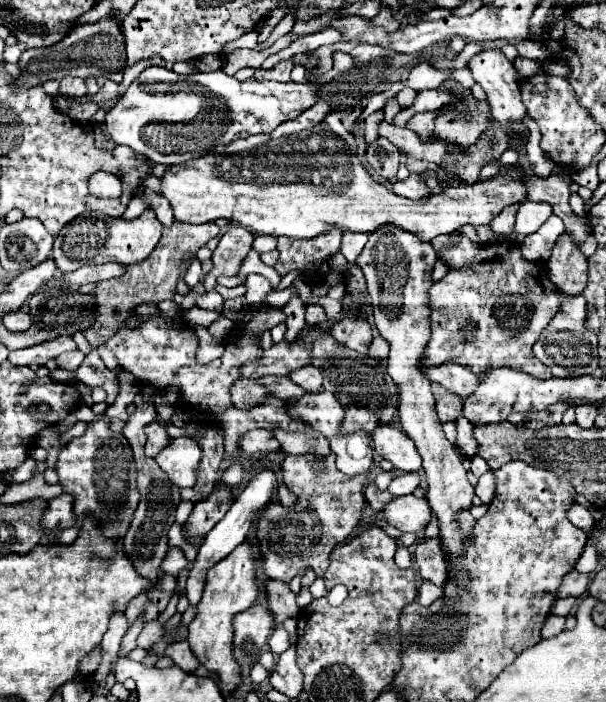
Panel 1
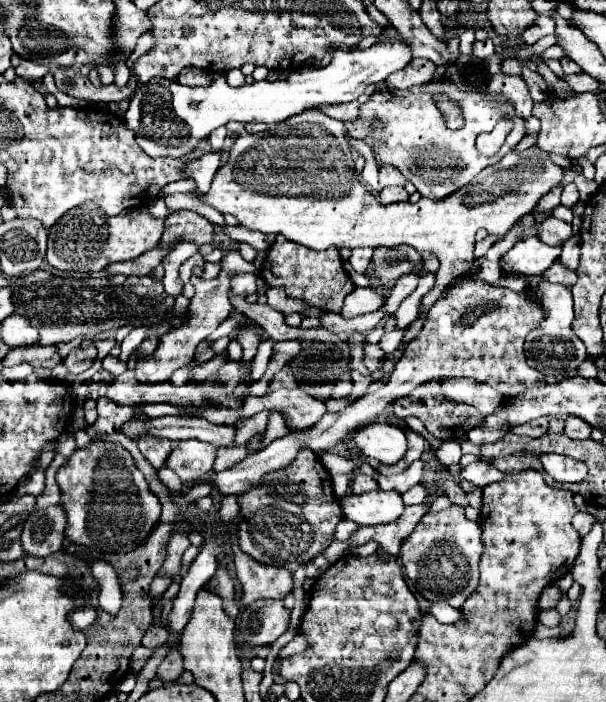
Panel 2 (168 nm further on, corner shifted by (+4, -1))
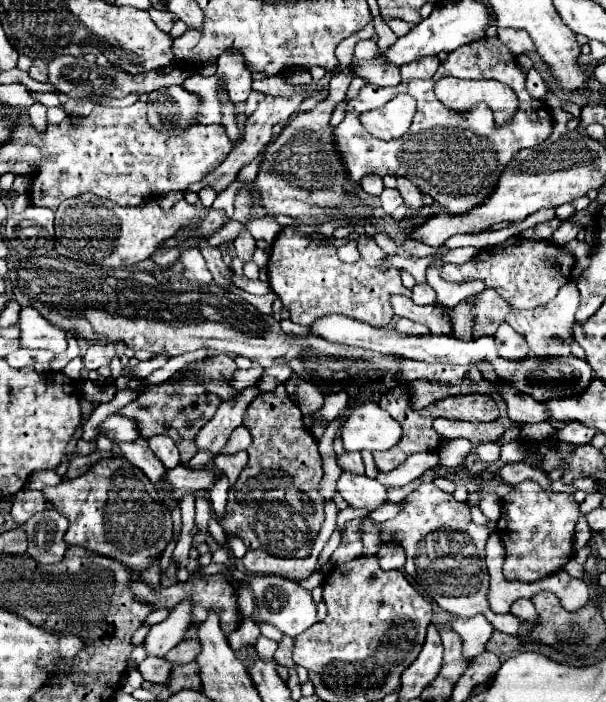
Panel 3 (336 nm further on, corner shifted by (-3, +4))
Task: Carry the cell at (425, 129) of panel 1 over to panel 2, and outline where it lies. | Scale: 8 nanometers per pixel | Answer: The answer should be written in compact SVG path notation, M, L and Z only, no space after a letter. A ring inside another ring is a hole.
M445 80L413 86L409 90L397 90L397 88L379 90L371 96L367 104L361 106L359 118L361 118L359 122L347 122L345 132L353 138L363 138L375 150L377 164L393 164L403 172L403 176L409 182L415 184L421 196L431 200L441 200L457 192L461 186L469 184L483 168L501 160L525 136L523 120L515 116L513 106L507 104L505 98L497 96L495 100L489 100L479 94L463 94L459 90L453 90L453 86L447 84ZM445 90L449 90L447 94L451 102L457 104L465 120L463 128L459 130L449 130L445 126L445 116L437 108L437 102L433 100L437 94L445 94ZM503 114L513 122L513 130L509 132L501 150L495 156L487 158L475 150L475 138L481 132L485 132L485 124L497 124L497 116ZM377 142L381 142L383 146L377 146Z

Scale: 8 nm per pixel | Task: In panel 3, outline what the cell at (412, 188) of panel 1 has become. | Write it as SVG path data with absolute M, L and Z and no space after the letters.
M384 189L380 195L380 207L384 209L386 215L390 215L396 207L402 205L402 197L398 193L398 189Z

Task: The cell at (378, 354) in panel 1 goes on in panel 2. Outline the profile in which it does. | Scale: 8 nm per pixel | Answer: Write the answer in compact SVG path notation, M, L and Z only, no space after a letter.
M401 330L387 332L387 334L383 334L383 338L381 338L379 346L383 348L383 352L385 352L385 354L393 354L393 352L399 348L401 338L403 338L403 332L401 332Z

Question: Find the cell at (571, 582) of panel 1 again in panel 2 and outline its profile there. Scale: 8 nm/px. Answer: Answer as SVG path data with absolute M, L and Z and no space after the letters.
M551 584L551 586L547 586L547 588L541 592L541 596L539 596L539 608L541 608L541 610L543 610L543 608L555 608L561 598L563 598L563 594L561 594L559 586L557 586L557 584Z

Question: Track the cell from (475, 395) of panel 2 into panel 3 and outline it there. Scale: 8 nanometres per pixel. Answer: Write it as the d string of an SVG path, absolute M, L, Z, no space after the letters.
M502 385L502 399L508 405L508 415L512 421L524 425L524 423L542 423L542 421L552 421L548 415L548 409L534 401L530 395L516 391L512 385Z

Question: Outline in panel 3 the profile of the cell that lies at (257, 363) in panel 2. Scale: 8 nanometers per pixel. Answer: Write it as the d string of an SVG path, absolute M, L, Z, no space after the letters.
M250 367L250 369L236 369L234 375L232 375L232 389L234 391L244 391L246 387L252 387L258 383L260 375L262 375L262 367Z

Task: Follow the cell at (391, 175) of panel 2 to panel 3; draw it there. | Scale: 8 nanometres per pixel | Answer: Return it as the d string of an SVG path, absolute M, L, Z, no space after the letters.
M398 177L398 187L396 189L400 191L400 195L404 199L404 205L410 211L414 211L414 215L418 215L418 209L424 205L422 203L422 193L418 191L418 187L412 181L408 181L406 177Z

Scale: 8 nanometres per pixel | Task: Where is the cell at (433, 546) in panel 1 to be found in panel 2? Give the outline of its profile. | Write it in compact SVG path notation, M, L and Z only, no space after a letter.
M453 504L441 512L425 514L415 530L401 544L401 564L405 576L415 584L417 592L427 600L447 600L453 608L461 608L465 598L477 588L481 558L481 526L465 518L465 508Z

